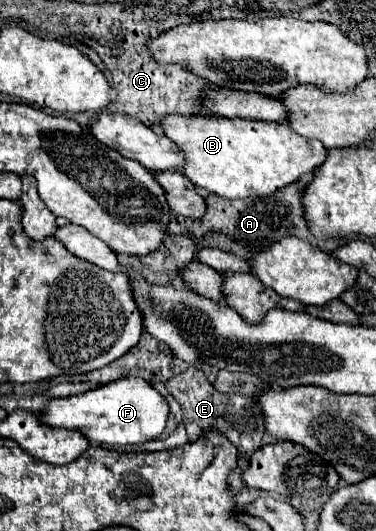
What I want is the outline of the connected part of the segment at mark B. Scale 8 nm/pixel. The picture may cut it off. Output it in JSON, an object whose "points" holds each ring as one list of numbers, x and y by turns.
{"points":[[166,116,162,120,164,134,186,154,186,166,182,170,184,176,194,182,194,186,204,188,206,192,218,194,228,200,240,198,260,198,270,196,276,190,282,190,288,184,298,182,304,174,314,172,320,168,326,158,328,150,318,140,306,140,288,124,274,124,274,122,252,122,244,118,218,118,218,116]]}

